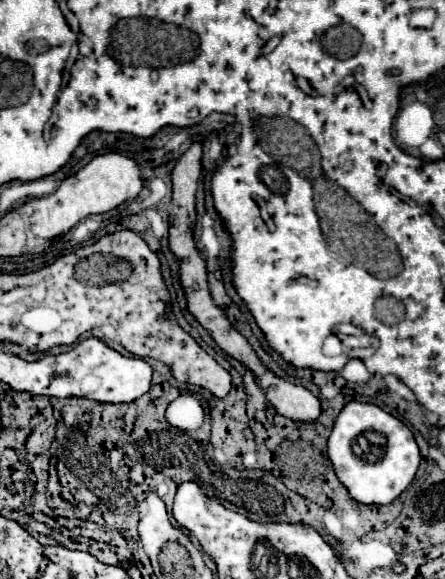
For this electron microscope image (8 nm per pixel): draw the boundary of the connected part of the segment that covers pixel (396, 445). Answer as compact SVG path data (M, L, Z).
M350 402L338 414L328 438L328 456L338 480L360 504L390 504L414 480L420 466L420 450L412 430L376 404Z

